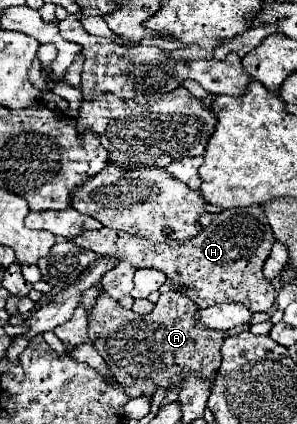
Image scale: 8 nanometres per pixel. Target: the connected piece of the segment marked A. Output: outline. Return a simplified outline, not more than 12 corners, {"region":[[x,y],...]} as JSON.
{"region":[[178,291],[138,315],[102,293],[88,337],[126,395],[212,379],[224,331]]}

